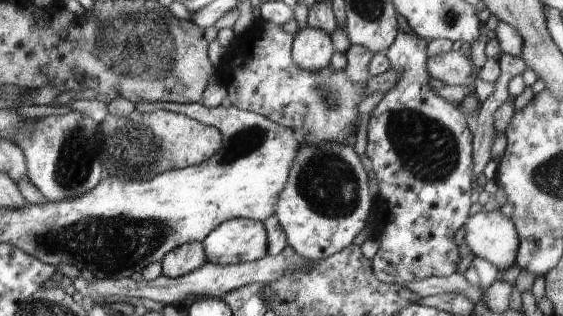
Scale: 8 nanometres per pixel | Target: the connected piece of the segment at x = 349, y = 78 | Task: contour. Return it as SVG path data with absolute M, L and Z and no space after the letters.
M256 20L249 31L240 37L240 41L227 49L225 64L218 73L219 79L227 87L227 97L231 105L239 110L262 114L278 125L290 128L302 144L346 143L355 135L354 127L360 119L358 105L365 98L365 85L371 76L368 61L373 59L374 54L365 47L351 45L345 52L347 63L343 69L336 70L328 64L324 70L309 72L293 60L294 36L284 31L281 25Z

